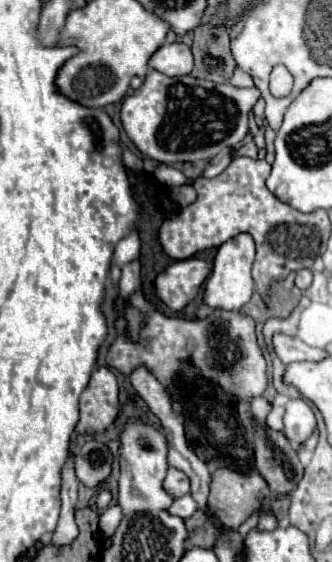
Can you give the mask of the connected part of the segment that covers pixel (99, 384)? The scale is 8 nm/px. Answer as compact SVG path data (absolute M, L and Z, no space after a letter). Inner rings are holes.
M97 367L89 385L81 393L81 419L75 429L77 435L101 433L115 427L119 411L119 387L115 375L107 367Z

